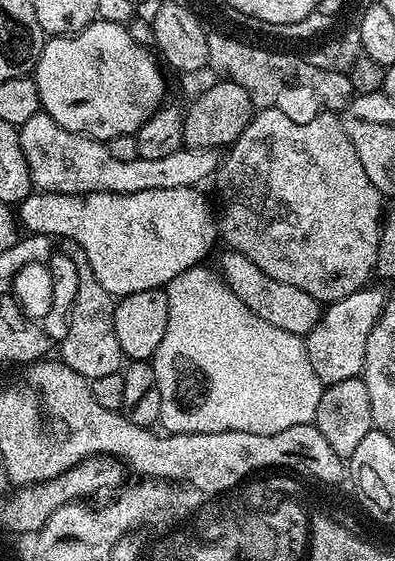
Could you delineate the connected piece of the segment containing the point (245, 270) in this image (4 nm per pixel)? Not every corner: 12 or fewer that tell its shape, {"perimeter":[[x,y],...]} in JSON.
{"perimeter":[[223,251],[217,269],[253,315],[306,338],[320,301]]}

